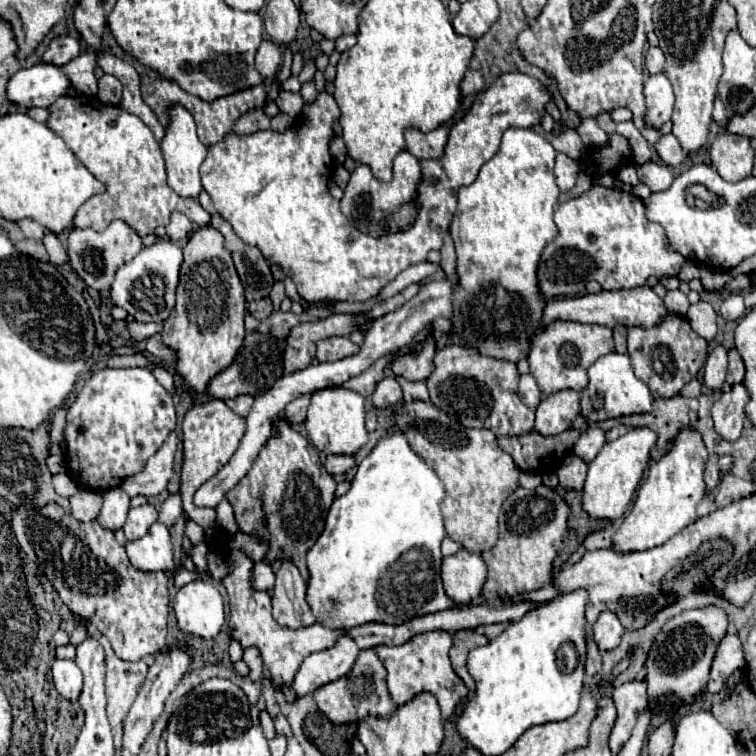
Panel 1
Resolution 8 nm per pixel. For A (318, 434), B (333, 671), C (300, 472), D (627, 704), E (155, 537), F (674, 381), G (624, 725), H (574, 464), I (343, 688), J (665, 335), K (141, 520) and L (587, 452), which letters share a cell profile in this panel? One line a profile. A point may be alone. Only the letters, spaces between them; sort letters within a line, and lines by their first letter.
A
B
C
D G
E
F J
H
I
K
L

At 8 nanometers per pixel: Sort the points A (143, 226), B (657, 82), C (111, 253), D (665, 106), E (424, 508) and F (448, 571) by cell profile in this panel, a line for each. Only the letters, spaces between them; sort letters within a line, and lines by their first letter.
A
B D
C
E
F

